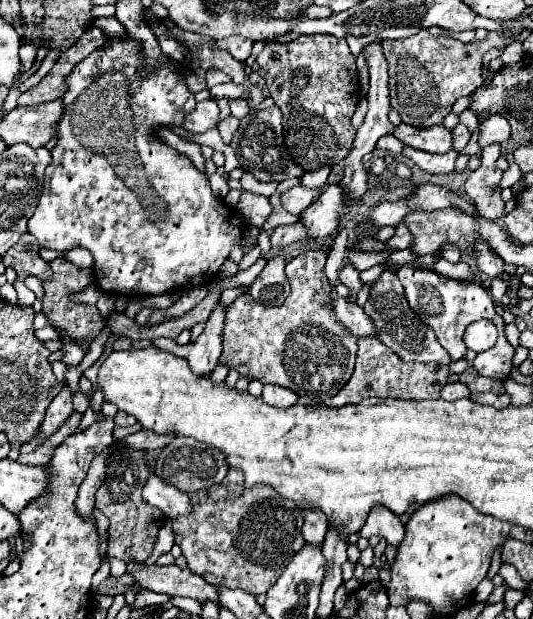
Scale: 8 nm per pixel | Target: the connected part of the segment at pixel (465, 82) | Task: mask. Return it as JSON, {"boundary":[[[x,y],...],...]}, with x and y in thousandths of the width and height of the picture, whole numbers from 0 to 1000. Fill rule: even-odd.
{"boundary":[[[790,48],[779,58],[752,65],[719,65],[719,87],[730,107],[730,145],[734,174],[745,178],[760,200],[779,207],[805,207],[831,200],[831,191],[846,181],[846,171],[865,158],[887,152],[902,136],[902,94],[914,81],[962,68],[970,61],[947,61],[932,52],[906,68],[869,71],[850,61],[816,61],[805,48]]]}

